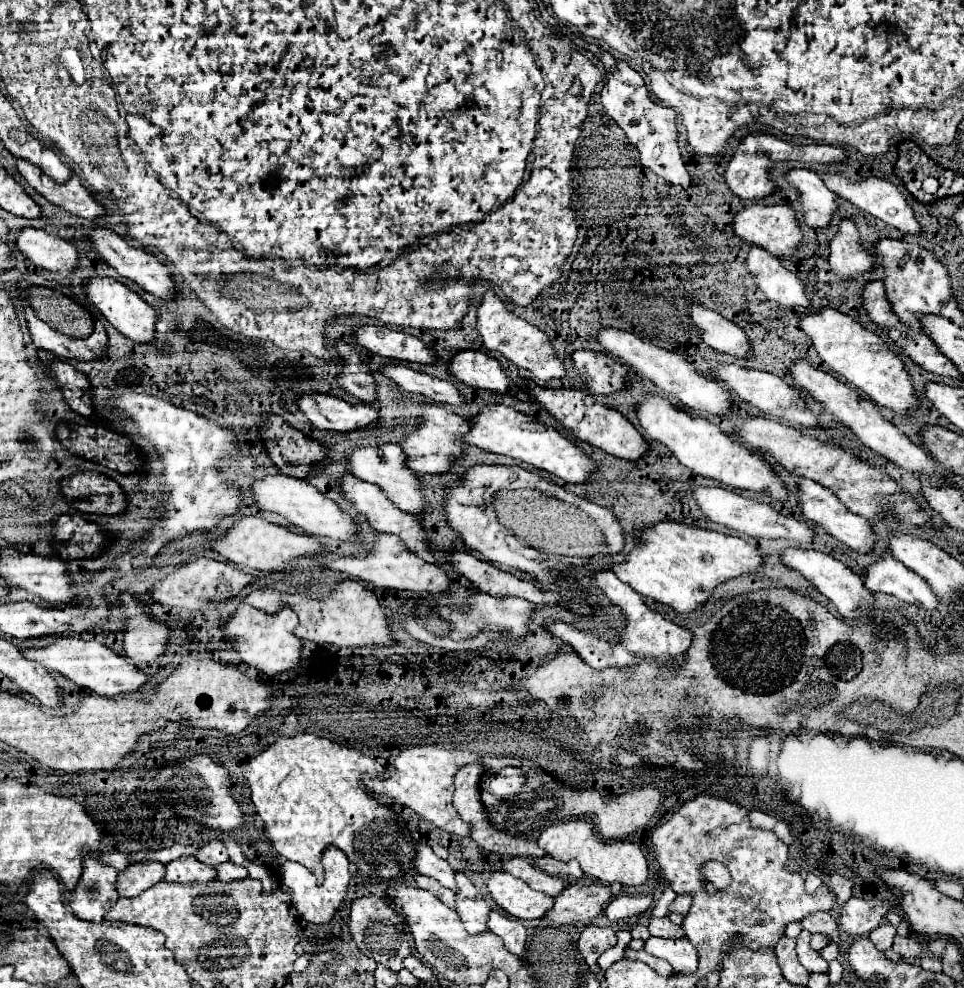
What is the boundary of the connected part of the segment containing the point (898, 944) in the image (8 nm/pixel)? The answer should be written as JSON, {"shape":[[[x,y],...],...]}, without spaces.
{"shape":[[[895,937],[893,943],[895,953],[899,953],[903,959],[915,959],[921,957],[921,943],[915,937]]]}

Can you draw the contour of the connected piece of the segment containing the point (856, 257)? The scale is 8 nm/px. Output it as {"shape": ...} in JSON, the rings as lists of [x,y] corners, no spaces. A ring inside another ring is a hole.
{"shape":[[[847,217],[841,219],[829,249],[829,265],[841,279],[849,279],[855,273],[865,273],[873,267],[871,255],[859,247],[859,231],[855,223]]]}

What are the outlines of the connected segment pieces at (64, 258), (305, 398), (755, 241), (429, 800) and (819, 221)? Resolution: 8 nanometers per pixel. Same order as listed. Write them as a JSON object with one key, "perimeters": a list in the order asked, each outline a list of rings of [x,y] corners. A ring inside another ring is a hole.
{"perimeters":[[[[19,229],[15,249],[25,255],[35,267],[45,267],[61,273],[77,267],[77,249],[69,241],[47,233],[45,229]]],[[[303,393],[295,399],[297,409],[317,429],[351,431],[377,423],[379,415],[367,405],[349,405],[347,401],[323,393]]],[[[761,203],[747,205],[739,209],[737,213],[733,213],[731,229],[743,241],[751,245],[759,245],[765,251],[773,253],[775,257],[789,257],[789,253],[795,251],[795,247],[801,241],[801,229],[797,227],[797,215],[789,205],[761,205]]],[[[417,745],[417,747],[407,747],[403,749],[395,761],[393,761],[393,771],[391,777],[387,779],[365,779],[365,787],[373,793],[385,795],[393,801],[399,801],[401,805],[413,809],[415,813],[419,813],[421,817],[429,819],[433,825],[437,825],[439,829],[445,829],[449,833],[461,835],[461,837],[469,837],[469,825],[459,817],[457,809],[451,805],[451,797],[453,797],[453,775],[455,771],[451,771],[451,767],[459,767],[459,765],[467,765],[467,763],[475,763],[477,757],[471,751],[463,751],[463,749],[453,749],[451,753],[447,753],[449,757],[449,765],[443,763],[445,761],[445,749],[439,751],[439,761],[435,767],[435,745]]],[[[791,169],[785,179],[797,189],[801,201],[801,219],[809,227],[825,227],[837,209],[835,195],[811,169]]]]}

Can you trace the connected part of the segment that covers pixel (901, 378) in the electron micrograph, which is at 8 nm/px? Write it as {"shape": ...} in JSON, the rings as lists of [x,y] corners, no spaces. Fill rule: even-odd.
{"shape":[[[821,307],[817,313],[801,315],[799,327],[817,349],[821,361],[827,363],[835,373],[845,377],[853,387],[861,389],[867,399],[875,401],[877,405],[889,407],[895,413],[909,413],[917,407],[917,399],[913,397],[913,385],[901,357],[889,351],[879,335],[867,331],[849,315],[831,307]]]}

